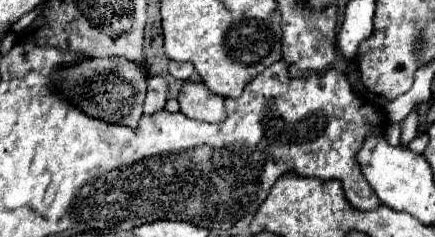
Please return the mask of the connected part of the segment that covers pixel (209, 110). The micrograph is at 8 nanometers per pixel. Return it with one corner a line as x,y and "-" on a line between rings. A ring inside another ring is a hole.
184,82
180,96
180,112
192,120
204,122
222,122
226,118
224,98
212,94
202,82

